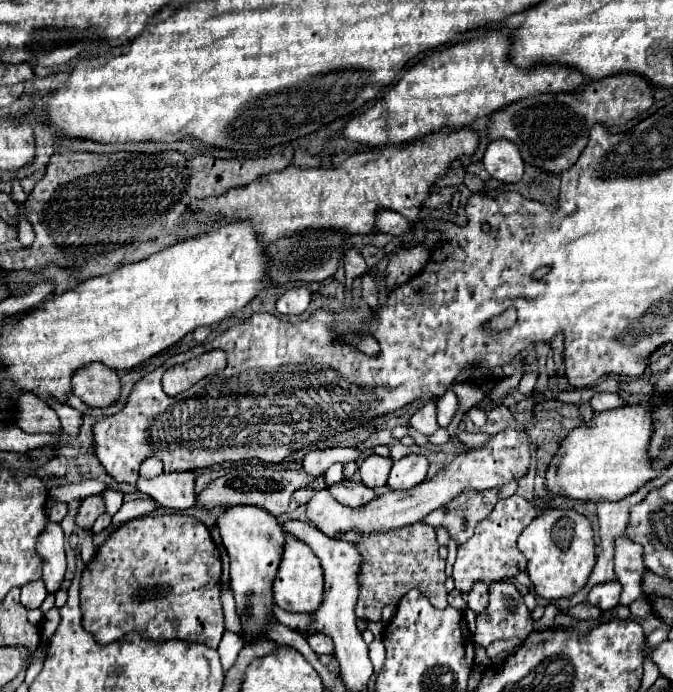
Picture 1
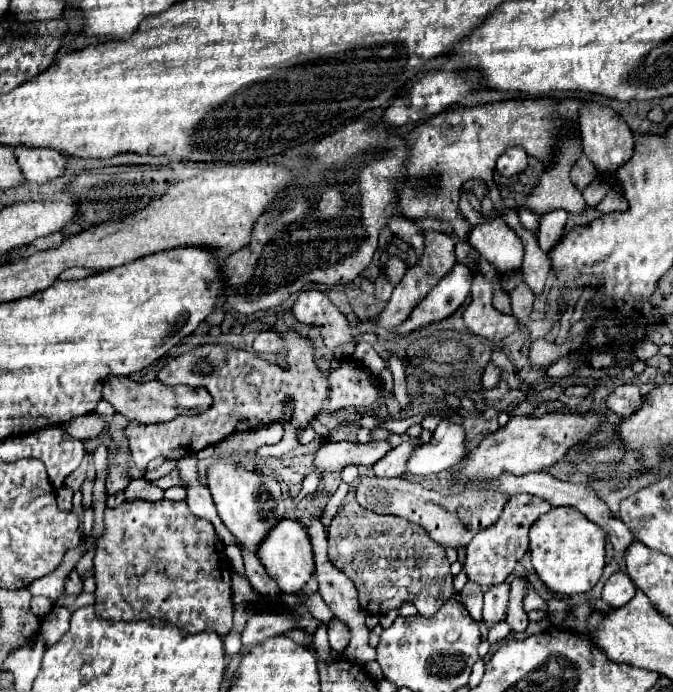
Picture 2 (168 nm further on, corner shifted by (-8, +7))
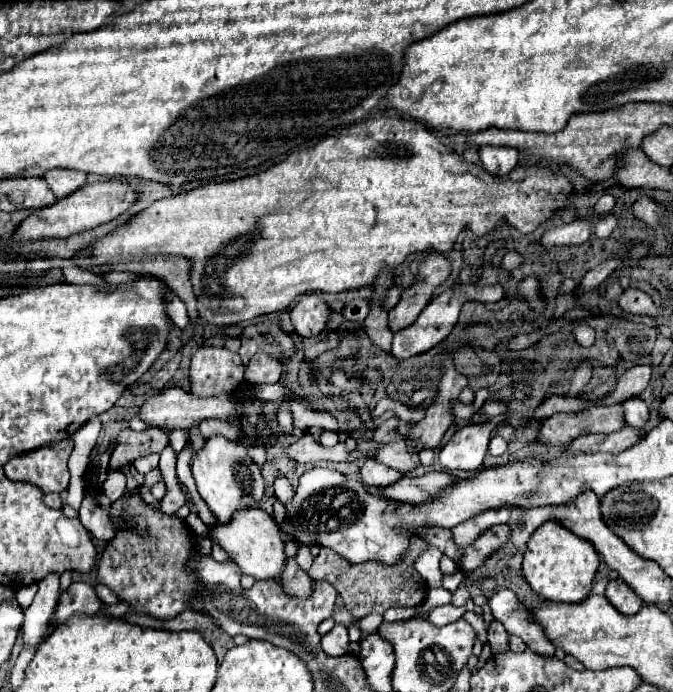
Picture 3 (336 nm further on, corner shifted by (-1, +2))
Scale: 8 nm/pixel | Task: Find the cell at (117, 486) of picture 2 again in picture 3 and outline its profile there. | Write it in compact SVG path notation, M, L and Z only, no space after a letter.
M123 429L117 435L117 445L111 453L109 467L111 469L121 469L125 463L145 457L149 453L161 453L167 447L167 435L159 429L147 429L147 431L133 431L133 429Z

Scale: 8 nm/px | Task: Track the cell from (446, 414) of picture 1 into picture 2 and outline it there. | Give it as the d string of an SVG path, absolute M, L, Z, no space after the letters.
M444 416L430 442L418 444L414 448L412 456L406 462L406 476L420 480L452 468L466 452L464 442L464 428L452 422L450 416Z

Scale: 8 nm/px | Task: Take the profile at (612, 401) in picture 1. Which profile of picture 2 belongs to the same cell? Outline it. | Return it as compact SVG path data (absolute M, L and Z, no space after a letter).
M622 384L606 398L606 406L618 416L626 418L640 408L640 398L642 394L636 384Z

